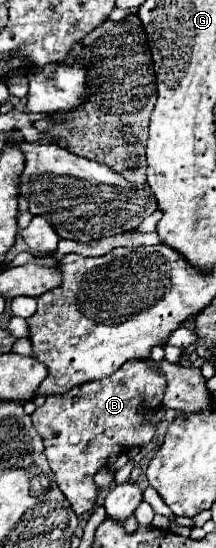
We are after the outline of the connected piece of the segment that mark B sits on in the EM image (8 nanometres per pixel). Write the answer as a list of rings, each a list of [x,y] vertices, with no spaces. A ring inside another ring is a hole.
[[[129,360],[113,372],[113,376],[81,384],[63,396],[47,396],[45,404],[31,414],[33,426],[43,438],[45,456],[55,474],[57,486],[77,514],[95,506],[97,486],[93,476],[105,466],[107,456],[151,442],[155,430],[147,428],[147,424],[139,424],[139,412],[135,412],[135,408],[139,408],[139,400],[143,400],[143,396],[161,404],[163,392],[163,376],[155,376],[143,360]]]

